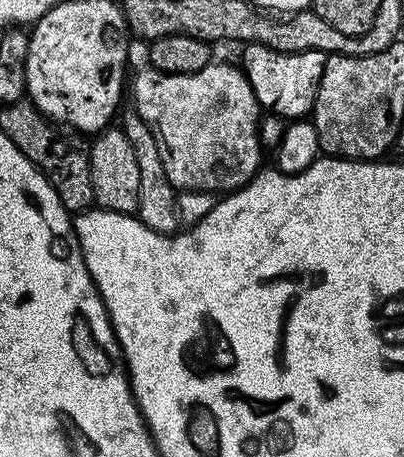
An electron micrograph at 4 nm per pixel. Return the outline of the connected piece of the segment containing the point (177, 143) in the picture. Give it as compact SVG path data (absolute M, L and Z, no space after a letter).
M211 61L204 69L193 71L191 75L164 75L155 67L143 67L143 71L132 75L132 107L156 132L163 153L164 173L168 173L168 181L175 189L179 192L229 193L250 182L263 166L264 148L259 135L260 108L256 93L246 79L246 72L218 61Z

